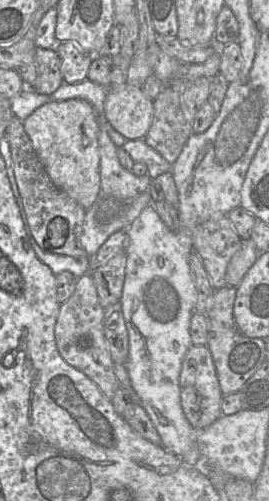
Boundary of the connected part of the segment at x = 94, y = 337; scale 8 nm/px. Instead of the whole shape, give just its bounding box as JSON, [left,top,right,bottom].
[54,273,120,400]

